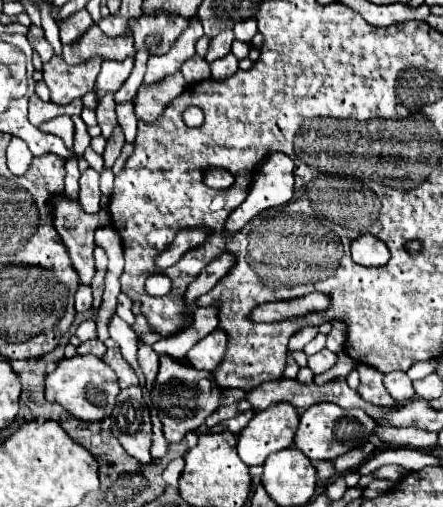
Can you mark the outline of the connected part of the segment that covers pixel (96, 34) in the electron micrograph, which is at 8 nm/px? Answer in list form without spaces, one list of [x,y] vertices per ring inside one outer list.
[[[91,26],[83,38],[77,40],[77,44],[63,46],[63,58],[67,64],[83,64],[91,58],[101,58],[101,60],[115,60],[123,62],[125,58],[133,56],[135,48],[131,42],[131,32],[127,30],[125,36],[119,38],[109,38],[105,36],[99,26]]]

